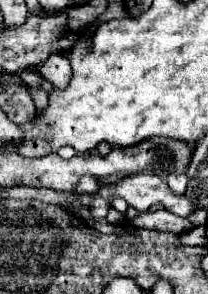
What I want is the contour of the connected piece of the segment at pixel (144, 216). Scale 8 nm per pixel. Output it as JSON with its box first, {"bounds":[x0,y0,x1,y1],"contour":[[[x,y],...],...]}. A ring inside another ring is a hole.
{"bounds":[130,210,190,234],"contour":[[[146,210],[140,212],[138,218],[132,218],[130,224],[134,228],[146,228],[146,230],[164,230],[180,234],[184,230],[190,230],[190,222],[186,218],[178,218],[166,210]]]}

